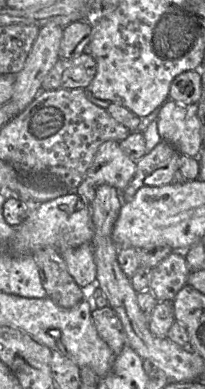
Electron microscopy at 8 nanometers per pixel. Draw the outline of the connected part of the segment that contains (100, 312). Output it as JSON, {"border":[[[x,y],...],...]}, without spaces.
{"border":[[[105,306],[93,310],[91,318],[99,337],[109,346],[114,355],[118,356],[127,341],[117,313],[110,306]]]}

